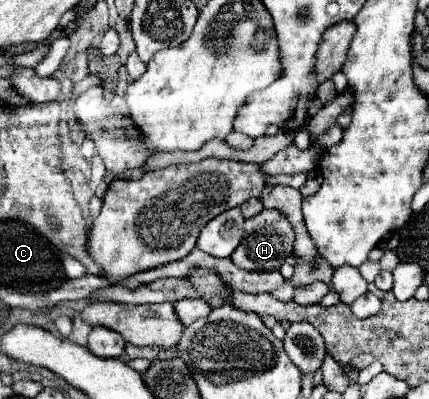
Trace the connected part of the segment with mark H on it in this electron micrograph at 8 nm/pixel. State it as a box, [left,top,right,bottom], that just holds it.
[230,209,294,273]

